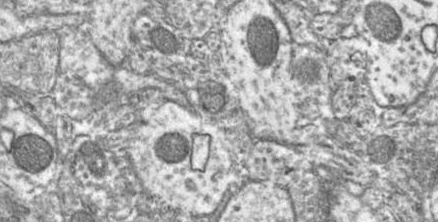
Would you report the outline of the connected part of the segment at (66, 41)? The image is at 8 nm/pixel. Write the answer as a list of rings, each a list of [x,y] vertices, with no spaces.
[[[62,27],[57,30],[60,39],[59,72],[77,77],[103,100],[118,100],[120,103],[129,103],[129,95],[141,92],[146,88],[159,89],[165,99],[177,102],[192,109],[185,94],[174,84],[162,80],[151,73],[139,74],[133,72],[126,65],[111,65],[102,53],[96,48],[89,34],[77,27]]]

